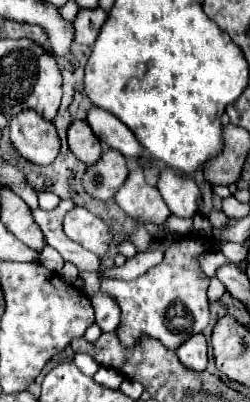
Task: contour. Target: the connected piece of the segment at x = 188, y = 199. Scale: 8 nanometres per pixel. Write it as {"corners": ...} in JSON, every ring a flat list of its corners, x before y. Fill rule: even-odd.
{"corners":[[166,167,160,173,158,191,162,193,172,215,182,217,182,219,190,219,194,215,194,211,198,211,200,191,198,191,196,183,188,177,176,175,170,167]]}

